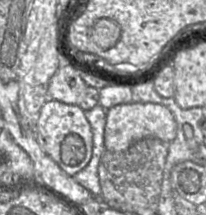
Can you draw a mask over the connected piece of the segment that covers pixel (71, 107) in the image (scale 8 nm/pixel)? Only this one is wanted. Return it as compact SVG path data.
M49 96L40 110L37 141L45 153L70 176L85 168L92 157L93 132L85 111L76 104L66 104Z

